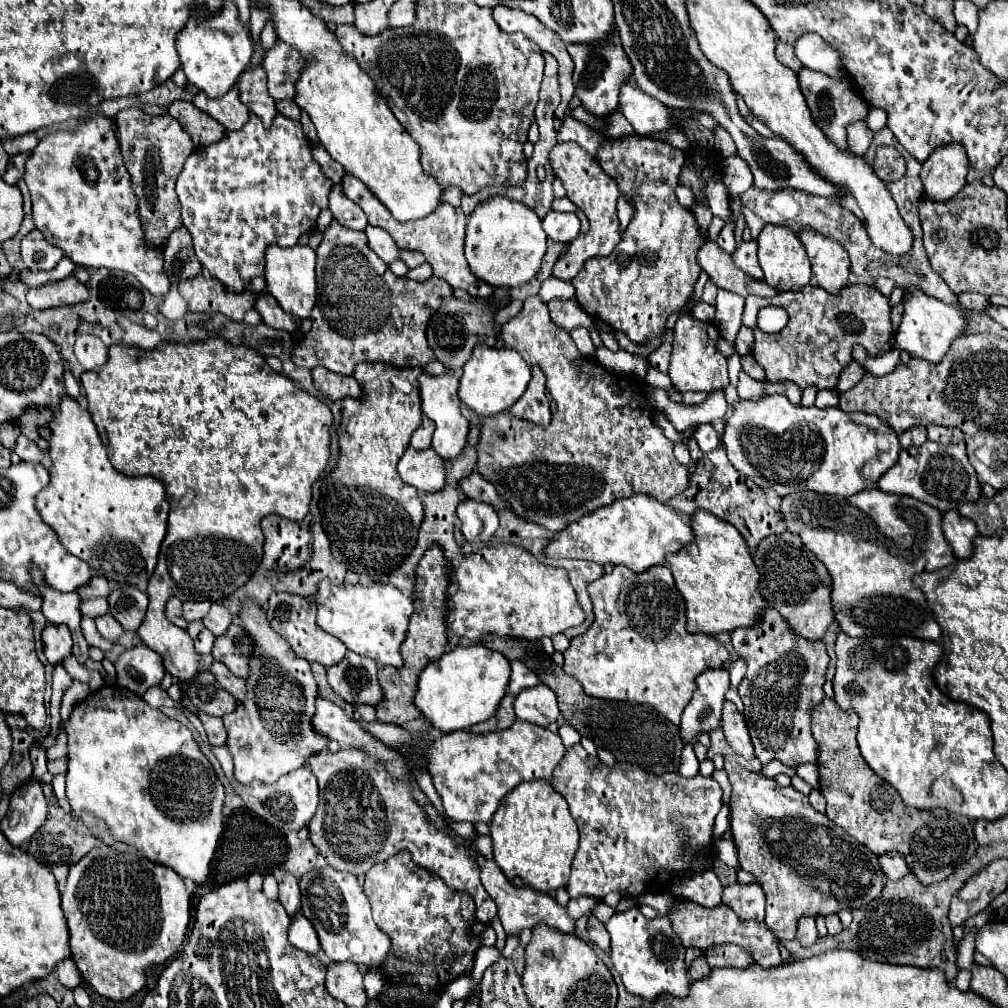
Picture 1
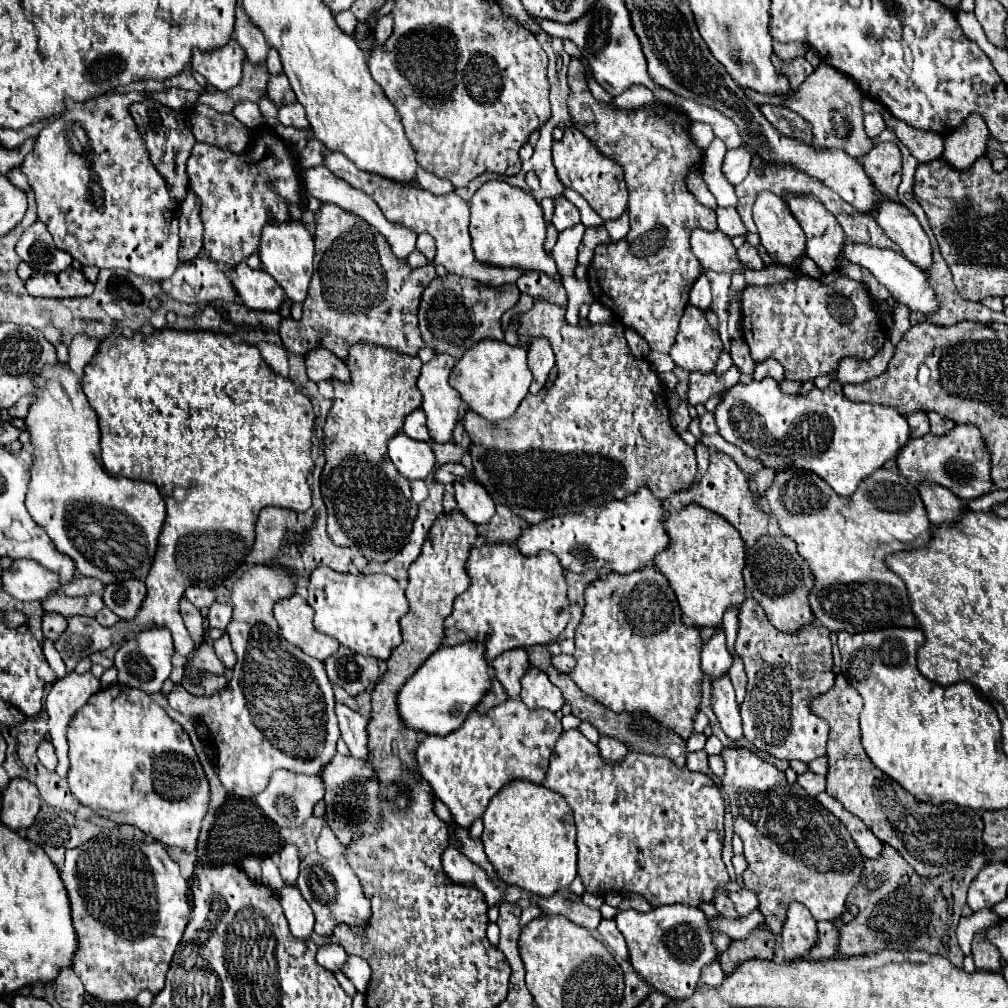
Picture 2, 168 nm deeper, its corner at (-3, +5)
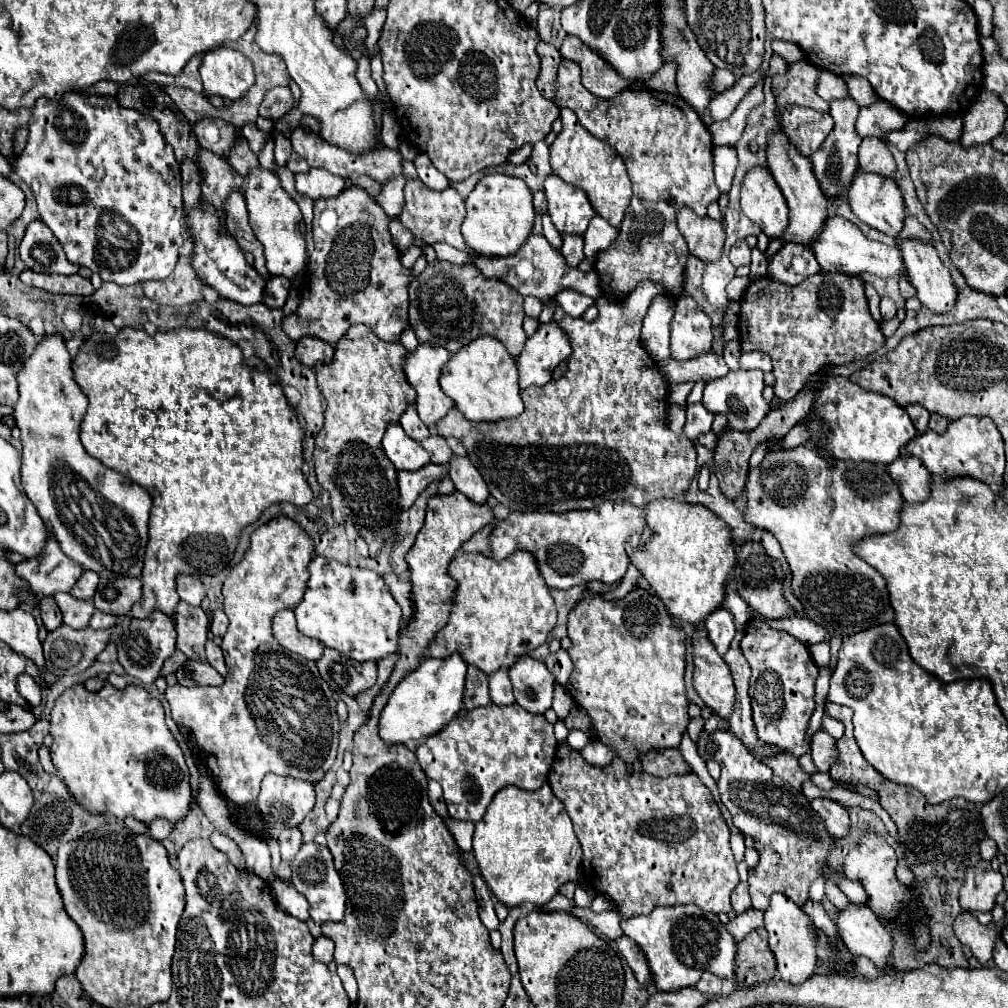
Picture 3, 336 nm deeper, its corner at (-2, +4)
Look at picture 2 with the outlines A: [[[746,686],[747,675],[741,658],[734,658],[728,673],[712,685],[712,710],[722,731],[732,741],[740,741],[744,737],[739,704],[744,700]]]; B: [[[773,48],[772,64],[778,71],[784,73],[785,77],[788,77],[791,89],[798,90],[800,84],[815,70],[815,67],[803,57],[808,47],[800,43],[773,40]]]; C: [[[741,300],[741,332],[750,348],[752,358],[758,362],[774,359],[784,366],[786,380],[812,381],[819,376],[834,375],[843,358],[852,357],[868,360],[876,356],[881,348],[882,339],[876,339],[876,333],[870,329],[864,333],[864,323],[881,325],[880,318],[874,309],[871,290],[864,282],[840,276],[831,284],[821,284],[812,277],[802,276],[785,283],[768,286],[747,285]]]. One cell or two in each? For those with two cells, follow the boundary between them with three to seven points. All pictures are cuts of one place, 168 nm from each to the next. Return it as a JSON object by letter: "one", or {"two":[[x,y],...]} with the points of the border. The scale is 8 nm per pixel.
{"A":{"two":[[727,673],[734,689],[734,698],[738,704]]},"B":{"two":[[774,54],[784,60],[793,59],[799,55],[802,56]]},"C":"one"}

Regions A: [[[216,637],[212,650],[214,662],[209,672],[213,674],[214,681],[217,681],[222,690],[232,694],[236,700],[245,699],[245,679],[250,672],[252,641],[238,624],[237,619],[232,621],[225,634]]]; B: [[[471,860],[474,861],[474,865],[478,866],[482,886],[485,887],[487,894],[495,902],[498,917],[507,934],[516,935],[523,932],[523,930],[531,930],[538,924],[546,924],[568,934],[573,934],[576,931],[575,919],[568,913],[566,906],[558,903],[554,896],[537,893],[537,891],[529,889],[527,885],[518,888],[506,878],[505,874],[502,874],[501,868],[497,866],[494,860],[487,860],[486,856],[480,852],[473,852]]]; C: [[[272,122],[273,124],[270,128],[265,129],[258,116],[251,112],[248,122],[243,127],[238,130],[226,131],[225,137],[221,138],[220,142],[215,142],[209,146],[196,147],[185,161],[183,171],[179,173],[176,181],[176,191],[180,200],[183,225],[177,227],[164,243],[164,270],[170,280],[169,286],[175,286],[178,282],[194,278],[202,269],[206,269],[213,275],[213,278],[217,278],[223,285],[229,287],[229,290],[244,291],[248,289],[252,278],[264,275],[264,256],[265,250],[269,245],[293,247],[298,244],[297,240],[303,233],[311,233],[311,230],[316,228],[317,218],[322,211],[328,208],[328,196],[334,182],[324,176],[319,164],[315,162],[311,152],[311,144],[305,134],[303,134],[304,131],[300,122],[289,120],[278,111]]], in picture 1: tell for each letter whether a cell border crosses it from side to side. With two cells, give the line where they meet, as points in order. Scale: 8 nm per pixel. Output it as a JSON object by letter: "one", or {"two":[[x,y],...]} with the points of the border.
{"A":{"two":[[214,660],[220,661],[234,675],[244,679]]},"B":"one","C":{"two":[[183,223],[190,234],[194,253],[202,268]]}}

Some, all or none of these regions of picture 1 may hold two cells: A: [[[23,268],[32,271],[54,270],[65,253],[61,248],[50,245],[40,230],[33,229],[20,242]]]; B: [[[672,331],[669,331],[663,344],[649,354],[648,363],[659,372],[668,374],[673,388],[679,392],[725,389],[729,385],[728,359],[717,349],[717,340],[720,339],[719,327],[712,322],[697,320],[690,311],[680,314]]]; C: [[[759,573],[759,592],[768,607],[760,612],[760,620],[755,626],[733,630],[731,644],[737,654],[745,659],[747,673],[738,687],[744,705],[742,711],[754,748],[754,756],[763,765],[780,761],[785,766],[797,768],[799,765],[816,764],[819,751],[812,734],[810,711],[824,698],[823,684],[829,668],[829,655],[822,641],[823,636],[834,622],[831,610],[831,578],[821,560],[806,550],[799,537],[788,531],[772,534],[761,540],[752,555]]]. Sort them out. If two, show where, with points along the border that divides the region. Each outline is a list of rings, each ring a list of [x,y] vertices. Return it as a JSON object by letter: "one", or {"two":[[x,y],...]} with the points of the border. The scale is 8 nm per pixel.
{"A":"one","B":{"two":[[672,331],[669,352],[668,373]]},"C":{"two":[[768,607],[772,607],[798,636],[810,640],[821,640]]}}

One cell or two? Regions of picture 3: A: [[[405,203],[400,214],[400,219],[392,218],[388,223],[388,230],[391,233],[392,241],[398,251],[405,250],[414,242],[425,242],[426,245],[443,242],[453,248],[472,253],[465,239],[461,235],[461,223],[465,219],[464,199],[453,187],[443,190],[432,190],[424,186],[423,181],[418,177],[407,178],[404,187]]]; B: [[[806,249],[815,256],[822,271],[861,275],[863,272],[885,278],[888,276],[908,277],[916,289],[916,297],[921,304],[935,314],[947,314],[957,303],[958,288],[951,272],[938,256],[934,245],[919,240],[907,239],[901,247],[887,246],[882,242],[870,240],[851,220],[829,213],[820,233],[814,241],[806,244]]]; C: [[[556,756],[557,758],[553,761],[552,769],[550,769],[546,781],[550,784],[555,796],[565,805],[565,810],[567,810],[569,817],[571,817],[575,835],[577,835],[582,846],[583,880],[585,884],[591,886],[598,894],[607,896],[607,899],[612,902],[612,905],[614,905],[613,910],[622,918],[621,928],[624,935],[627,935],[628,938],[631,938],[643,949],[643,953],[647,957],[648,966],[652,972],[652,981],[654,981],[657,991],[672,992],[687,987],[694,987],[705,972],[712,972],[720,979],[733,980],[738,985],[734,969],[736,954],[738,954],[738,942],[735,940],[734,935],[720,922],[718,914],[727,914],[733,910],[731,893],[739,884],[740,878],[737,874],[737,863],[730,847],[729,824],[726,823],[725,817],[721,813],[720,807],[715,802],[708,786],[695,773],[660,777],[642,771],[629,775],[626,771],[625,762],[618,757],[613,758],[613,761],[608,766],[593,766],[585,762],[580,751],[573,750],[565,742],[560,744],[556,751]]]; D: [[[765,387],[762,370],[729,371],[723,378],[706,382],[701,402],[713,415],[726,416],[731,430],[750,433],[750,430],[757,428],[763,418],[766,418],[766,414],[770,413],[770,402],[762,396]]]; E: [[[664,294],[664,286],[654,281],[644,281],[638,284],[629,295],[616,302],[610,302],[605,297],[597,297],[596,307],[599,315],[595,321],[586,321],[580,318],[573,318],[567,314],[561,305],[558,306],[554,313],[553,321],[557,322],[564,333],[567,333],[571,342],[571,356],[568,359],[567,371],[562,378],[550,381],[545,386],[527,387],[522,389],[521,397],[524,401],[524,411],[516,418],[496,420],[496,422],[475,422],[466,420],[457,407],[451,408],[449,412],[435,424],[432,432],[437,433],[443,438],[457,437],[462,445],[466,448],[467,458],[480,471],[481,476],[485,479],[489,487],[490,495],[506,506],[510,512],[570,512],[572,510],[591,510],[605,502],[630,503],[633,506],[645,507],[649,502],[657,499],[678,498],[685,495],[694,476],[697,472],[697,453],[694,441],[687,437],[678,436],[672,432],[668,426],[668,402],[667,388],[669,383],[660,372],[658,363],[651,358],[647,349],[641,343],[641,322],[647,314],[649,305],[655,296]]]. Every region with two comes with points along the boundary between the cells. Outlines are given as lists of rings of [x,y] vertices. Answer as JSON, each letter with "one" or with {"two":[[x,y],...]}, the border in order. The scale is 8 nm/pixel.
{"A":{"two":[[400,219],[399,222],[410,231],[415,241]]},"B":{"two":[[900,248],[902,262],[905,275]]},"C":{"two":[[717,915],[694,903],[675,903],[658,905],[649,913],[622,920]]},"D":"one","E":"one"}

